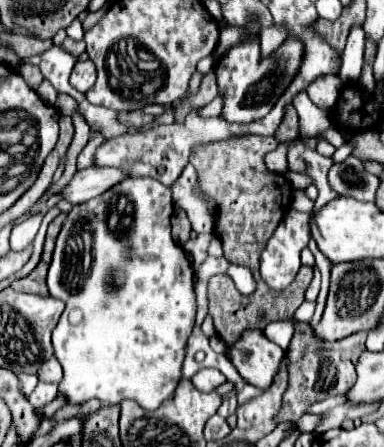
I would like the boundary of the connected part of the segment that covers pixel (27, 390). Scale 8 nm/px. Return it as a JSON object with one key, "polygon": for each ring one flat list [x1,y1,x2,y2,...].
{"polygon":[[19,373,18,379,20,381,20,388,26,397,29,397,39,382,37,374]]}

